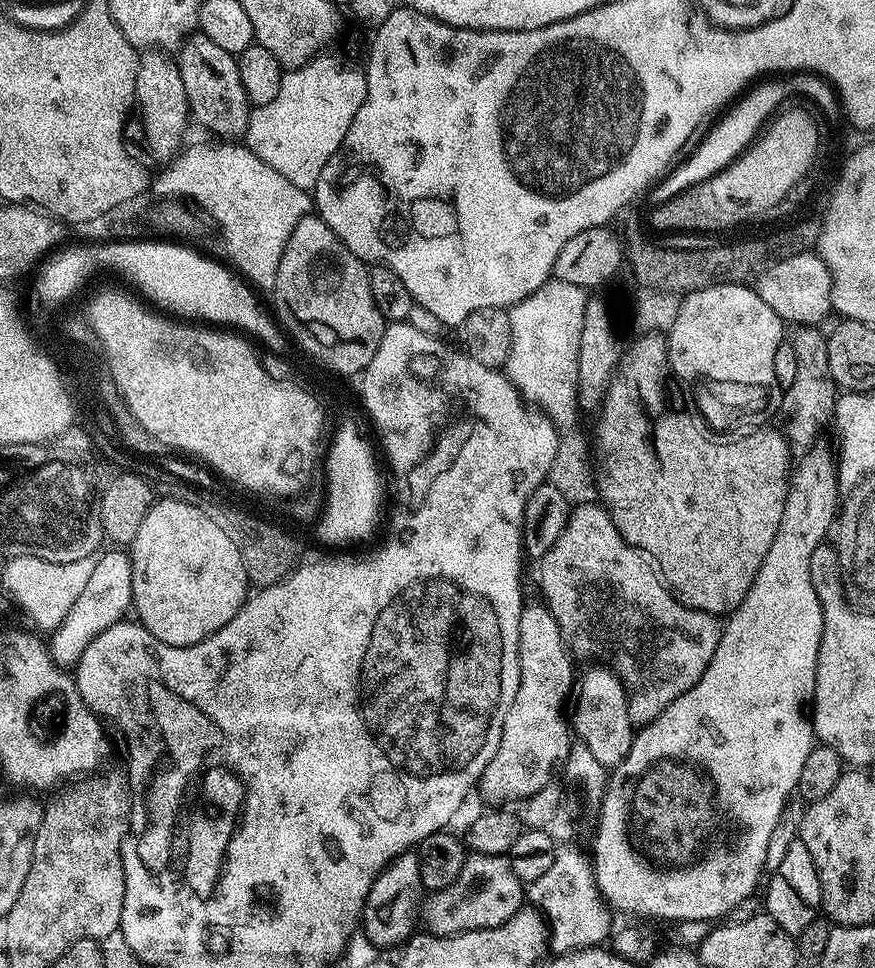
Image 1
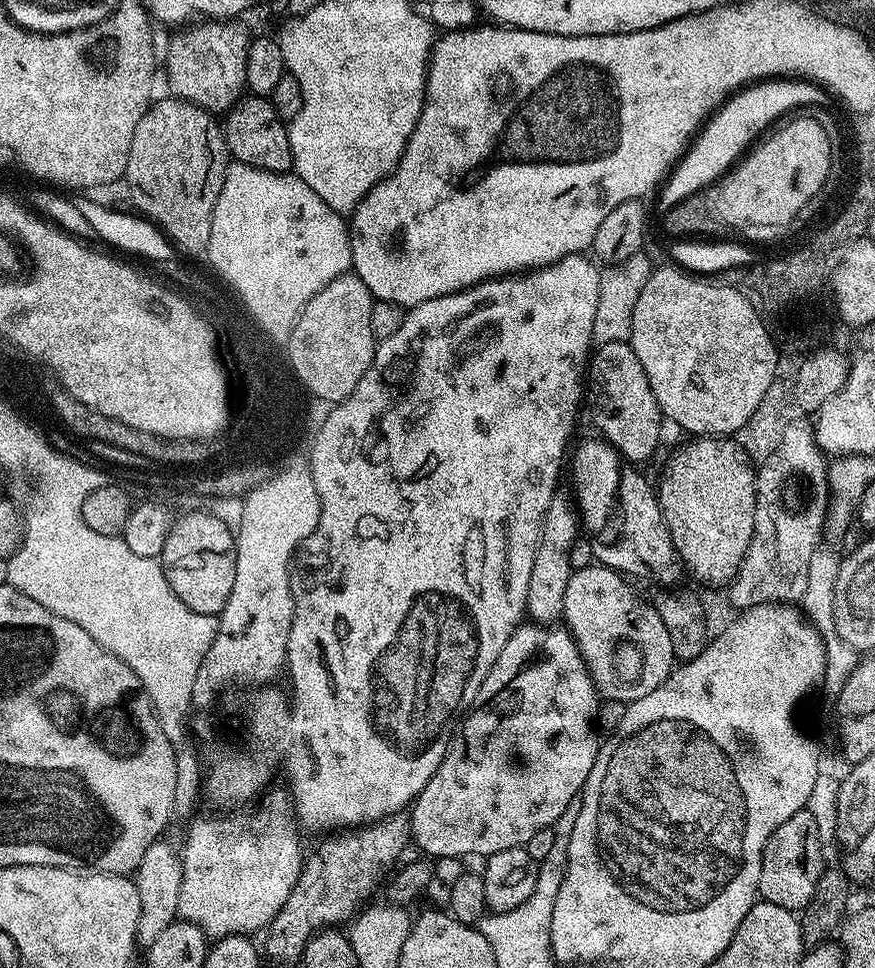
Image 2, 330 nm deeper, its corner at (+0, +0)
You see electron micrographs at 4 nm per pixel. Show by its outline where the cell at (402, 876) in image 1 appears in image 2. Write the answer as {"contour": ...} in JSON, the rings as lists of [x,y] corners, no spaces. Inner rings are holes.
{"contour":[[[521,626],[516,629],[515,634],[506,642],[502,654],[498,654],[498,662],[486,674],[478,694],[472,699],[458,731],[449,747],[448,755],[438,766],[438,770],[426,782],[426,786],[420,791],[410,808],[410,840],[413,845],[417,844],[421,848],[421,853],[432,854],[441,848],[444,852],[473,852],[476,856],[487,858],[498,854],[502,850],[511,848],[523,848],[538,834],[538,830],[551,828],[555,824],[558,814],[570,806],[570,798],[579,796],[586,778],[596,761],[596,755],[600,753],[601,741],[596,740],[596,728],[592,725],[592,719],[596,716],[596,700],[598,693],[596,687],[592,685],[592,679],[588,673],[588,668],[584,664],[583,658],[572,633],[560,626]]]}

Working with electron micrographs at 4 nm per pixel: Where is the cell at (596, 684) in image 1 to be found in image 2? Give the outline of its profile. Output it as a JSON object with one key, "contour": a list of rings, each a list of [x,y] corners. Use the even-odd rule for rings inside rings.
{"contour":[[[599,562],[575,569],[570,582],[566,582],[562,617],[567,631],[572,633],[572,639],[578,646],[597,693],[603,699],[605,696],[608,700],[624,700],[623,702],[631,702],[650,694],[650,690],[657,688],[672,673],[677,663],[674,646],[670,642],[670,630],[666,630],[666,622],[662,622],[655,607],[651,603],[647,604],[627,582],[629,583],[621,573]]]}

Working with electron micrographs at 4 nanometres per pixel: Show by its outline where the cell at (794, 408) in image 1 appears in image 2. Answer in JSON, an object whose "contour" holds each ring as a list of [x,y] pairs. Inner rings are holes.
{"contour":[[[805,427],[789,428],[780,451],[773,452],[765,464],[759,465],[754,514],[756,532],[746,550],[746,558],[742,558],[736,579],[727,589],[736,610],[759,604],[796,602],[806,590],[806,566],[810,566],[810,554],[821,547],[824,517],[828,514],[828,465],[825,453],[820,448],[813,448],[812,436]],[[791,476],[808,480],[808,501],[801,512],[784,505],[784,487]]]}

